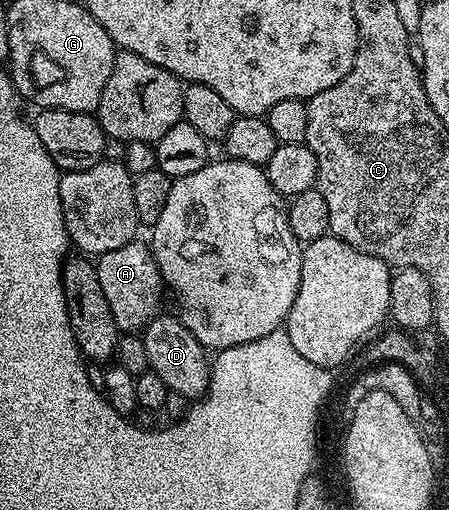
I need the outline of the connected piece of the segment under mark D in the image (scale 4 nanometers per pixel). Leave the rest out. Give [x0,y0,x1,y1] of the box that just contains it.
[142,311,212,399]

